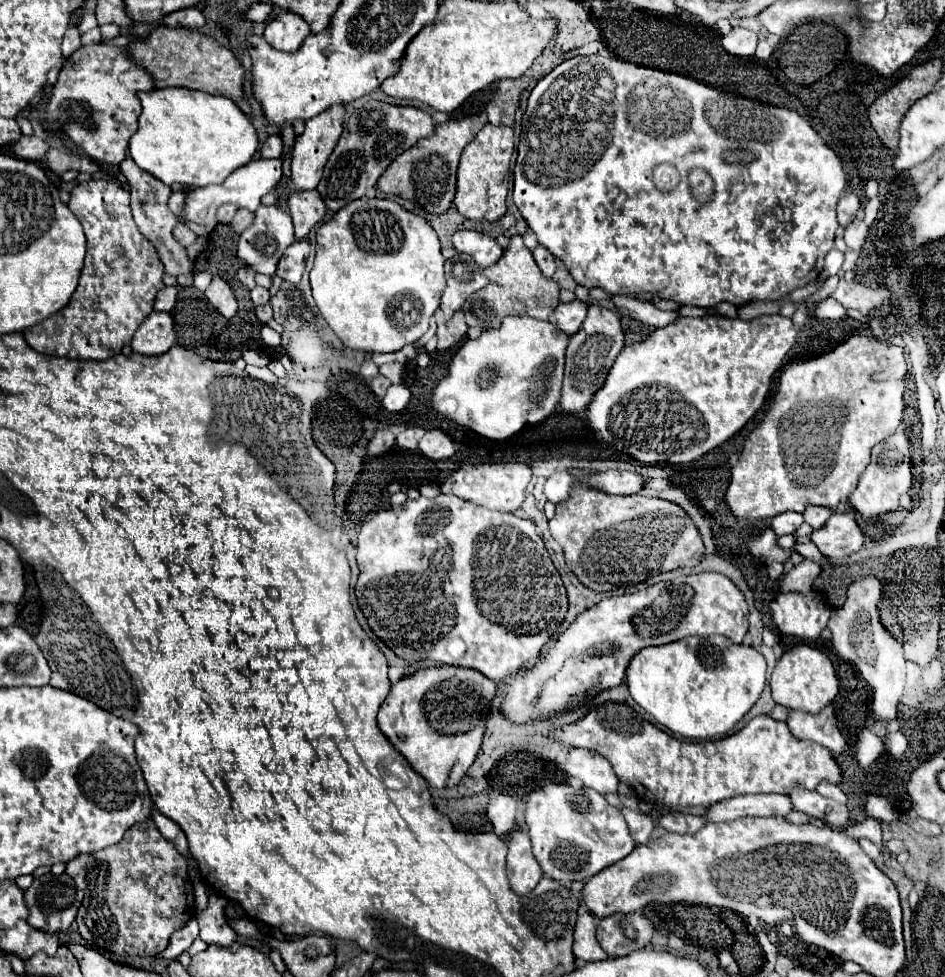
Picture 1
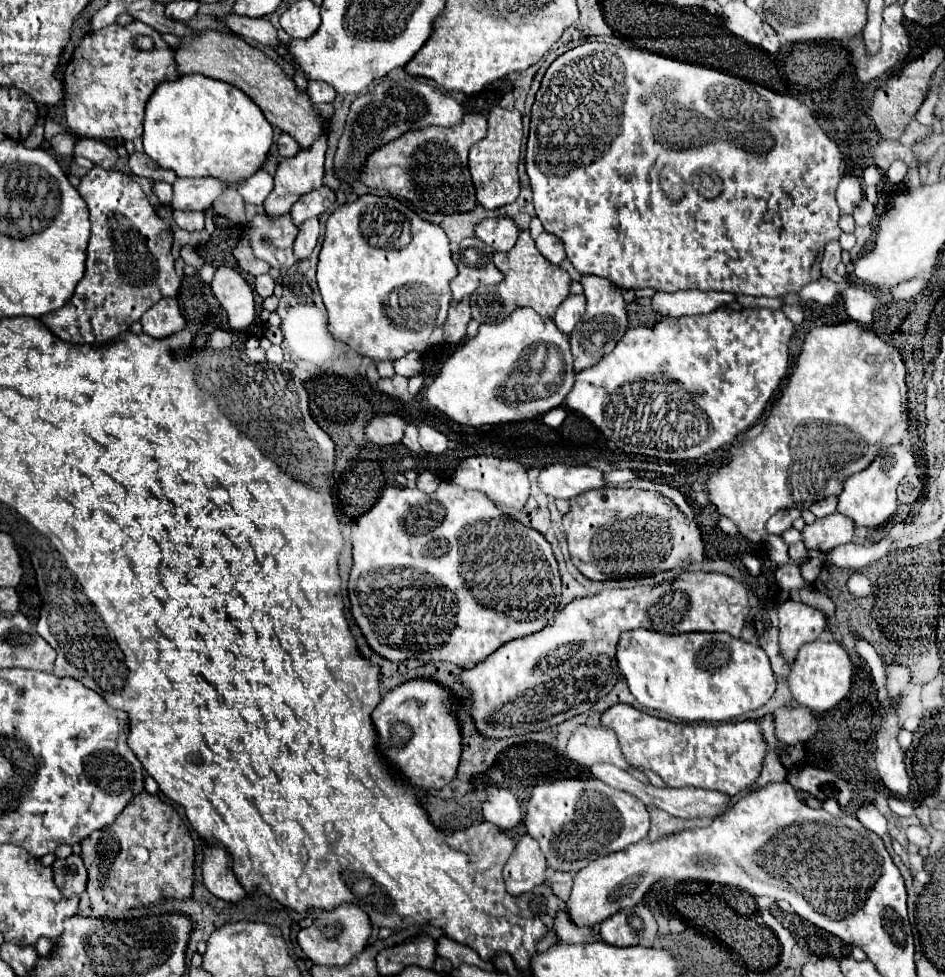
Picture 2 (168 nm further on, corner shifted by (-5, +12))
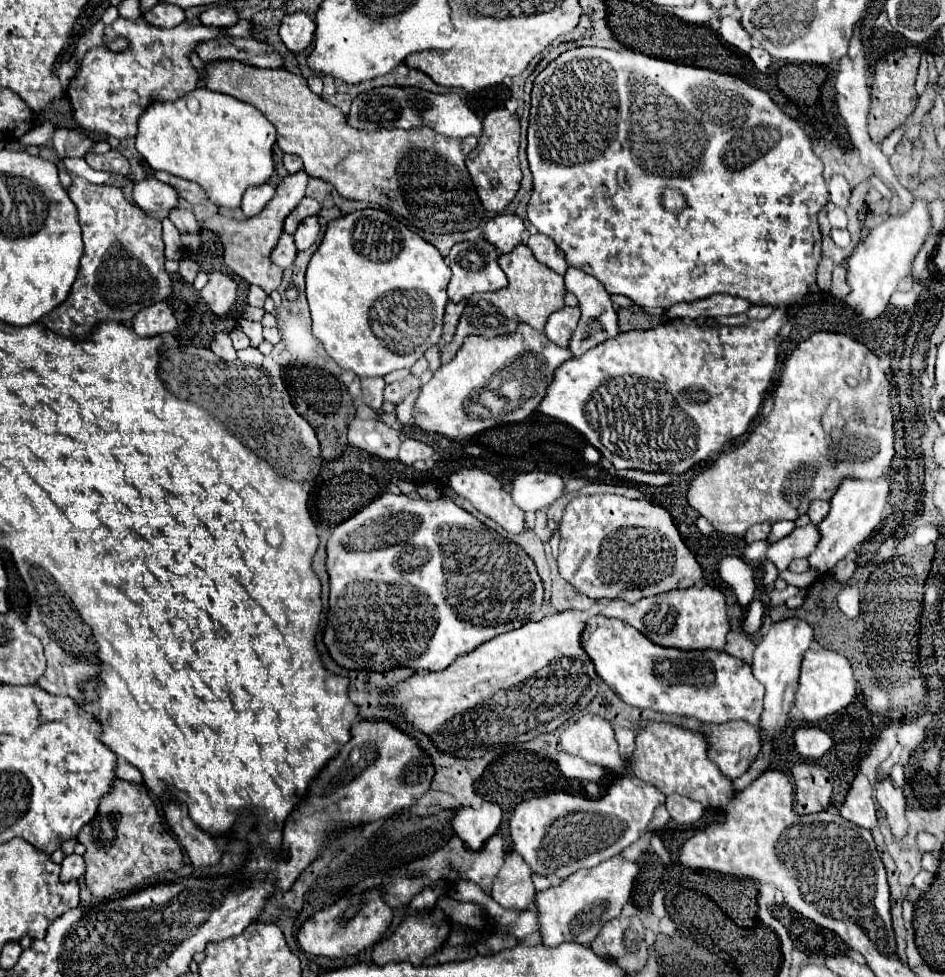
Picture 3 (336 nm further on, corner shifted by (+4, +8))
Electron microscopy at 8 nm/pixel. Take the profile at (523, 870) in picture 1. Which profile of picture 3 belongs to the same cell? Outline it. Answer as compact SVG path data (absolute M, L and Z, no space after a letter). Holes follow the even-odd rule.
M511 852L505 858L503 868L495 876L495 884L491 892L493 900L499 902L503 908L525 910L527 904L535 898L531 876L533 872L527 866L527 862L521 858L521 854Z

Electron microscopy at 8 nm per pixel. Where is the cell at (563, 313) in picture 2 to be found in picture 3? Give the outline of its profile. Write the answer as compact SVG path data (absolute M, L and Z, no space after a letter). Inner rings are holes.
M563 306L549 316L549 320L545 324L545 334L551 342L555 342L559 346L567 346L577 322L579 322L579 308Z

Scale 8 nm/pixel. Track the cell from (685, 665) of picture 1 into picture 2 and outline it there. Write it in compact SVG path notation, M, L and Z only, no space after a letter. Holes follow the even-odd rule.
M636 628L620 636L616 646L616 660L622 676L628 682L632 696L646 708L662 710L684 722L728 722L740 718L750 710L762 708L776 690L774 672L766 652L758 644L742 642L730 634L678 634L664 636L660 632Z

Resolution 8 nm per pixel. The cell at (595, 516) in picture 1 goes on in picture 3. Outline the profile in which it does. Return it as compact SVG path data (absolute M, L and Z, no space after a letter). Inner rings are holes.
M593 494L573 498L559 524L559 574L581 594L589 598L623 598L635 602L643 596L655 596L673 588L687 588L701 582L701 566L693 552L681 540L671 514L659 504L647 500L631 500L615 494Z

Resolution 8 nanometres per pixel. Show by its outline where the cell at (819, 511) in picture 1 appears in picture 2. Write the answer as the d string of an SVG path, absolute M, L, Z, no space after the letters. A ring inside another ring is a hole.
M834 496L824 498L824 500L816 502L816 504L812 504L812 508L810 508L810 510L816 514L816 518L824 518L824 516L828 516L828 514L836 512L836 498L834 498Z

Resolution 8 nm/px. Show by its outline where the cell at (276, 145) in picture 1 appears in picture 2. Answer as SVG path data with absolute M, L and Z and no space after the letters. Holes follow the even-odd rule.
M282 134L282 136L276 140L276 144L278 144L278 152L280 152L282 158L292 158L292 156L296 156L296 154L300 152L300 146L298 146L296 140L292 140L288 134Z

